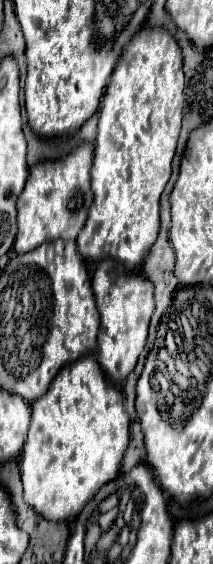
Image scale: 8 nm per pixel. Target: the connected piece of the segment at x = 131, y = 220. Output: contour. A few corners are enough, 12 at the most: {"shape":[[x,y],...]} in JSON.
{"shape":[[143,26],[101,100],[85,260],[141,266],[185,106]]}

